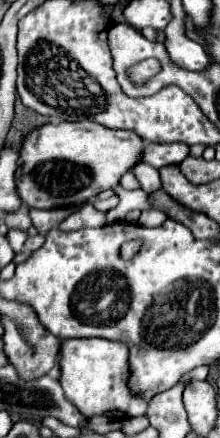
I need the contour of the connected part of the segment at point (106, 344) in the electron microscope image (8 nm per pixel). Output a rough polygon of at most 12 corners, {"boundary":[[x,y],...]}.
{"boundary":[[72,338],[64,396],[86,416],[132,418],[128,344]]}

